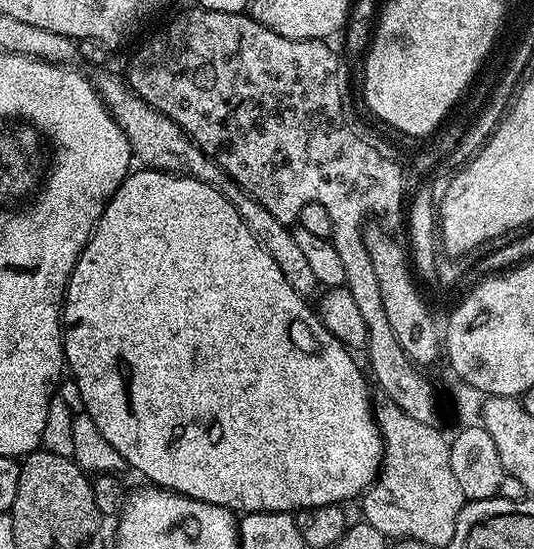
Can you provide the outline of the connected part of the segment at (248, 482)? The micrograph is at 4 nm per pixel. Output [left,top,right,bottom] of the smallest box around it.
[62,167,382,515]

